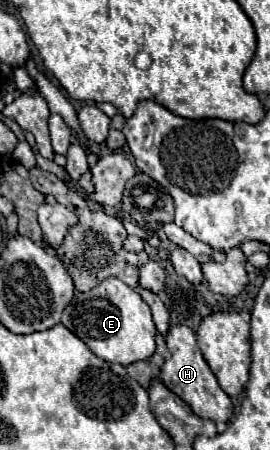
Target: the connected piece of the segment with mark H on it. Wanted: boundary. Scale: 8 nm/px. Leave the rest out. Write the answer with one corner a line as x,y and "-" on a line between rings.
177,324
177,326
171,326
167,336
167,346
169,346
169,352
171,352
171,358
163,364
161,368
161,374
159,374
159,380
173,392
177,394
191,410
193,414
197,414
199,418
209,418
213,420
215,424
227,424
229,418
233,416
233,404
231,404
231,398
221,392
221,410
219,410
219,382
215,378
215,374
211,372
209,364
205,362
199,346
197,346
197,338
195,338
195,332
189,328
189,326
183,326
183,324

